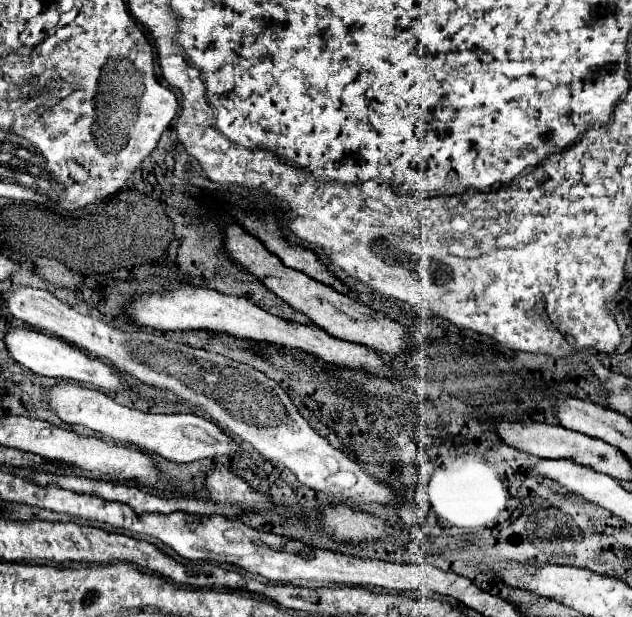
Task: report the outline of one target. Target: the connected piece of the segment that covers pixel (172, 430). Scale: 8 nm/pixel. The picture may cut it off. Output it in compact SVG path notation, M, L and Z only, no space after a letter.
M52 385L48 387L48 405L54 409L54 413L66 421L66 423L76 423L84 425L88 429L94 429L104 435L108 441L116 443L128 443L134 445L142 451L148 453L160 453L162 457L176 461L176 463L186 463L186 461L198 461L198 459L214 459L214 457L232 457L240 455L242 447L228 437L216 423L198 417L194 413L180 415L180 413L170 413L170 415L152 415L136 409L128 409L124 405L118 405L112 397L108 397L102 391L88 389L82 385Z

